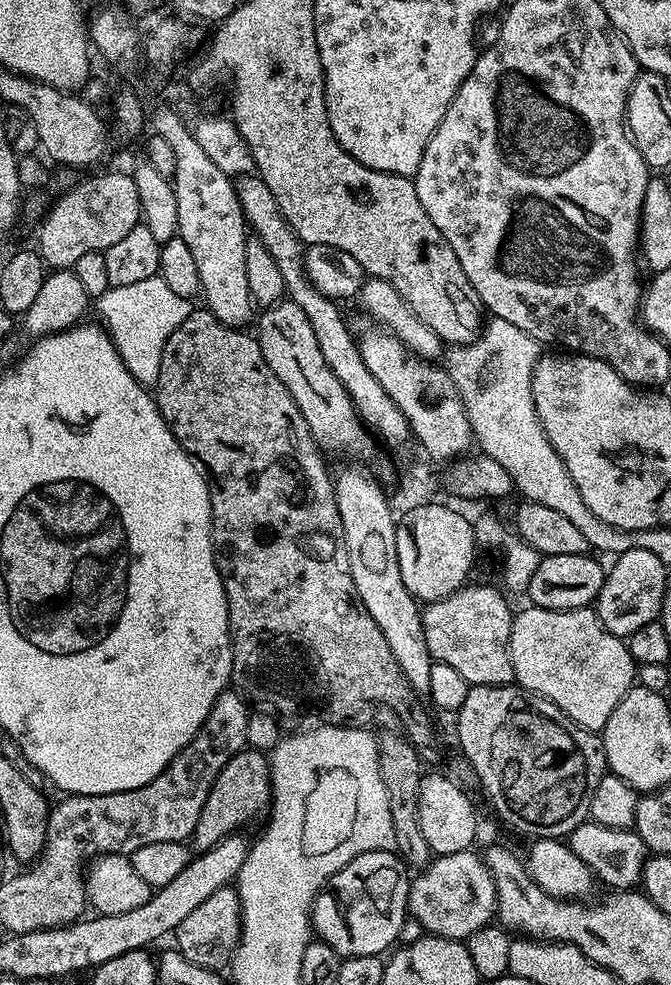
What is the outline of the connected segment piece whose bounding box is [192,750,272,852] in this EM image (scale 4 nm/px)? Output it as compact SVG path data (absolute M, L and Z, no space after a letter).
M245 750L239 752L218 774L210 794L206 798L206 806L202 806L202 814L198 814L198 824L192 835L197 851L208 850L226 836L239 831L240 826L248 824L260 811L269 807L272 799L272 769L270 760L263 752Z

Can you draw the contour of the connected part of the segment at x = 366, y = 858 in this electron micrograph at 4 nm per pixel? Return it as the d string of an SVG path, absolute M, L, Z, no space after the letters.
M395 851L358 854L349 864L342 866L338 874L331 876L328 887L317 894L312 907L312 927L315 935L325 940L342 958L380 956L387 953L397 943L399 931L408 916L409 887L409 869Z

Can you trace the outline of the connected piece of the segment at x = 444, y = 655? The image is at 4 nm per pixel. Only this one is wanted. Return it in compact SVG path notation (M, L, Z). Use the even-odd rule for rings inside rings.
M471 584L446 598L431 601L423 609L426 646L435 663L454 666L454 670L458 670L458 674L462 674L470 686L511 685L514 666L508 647L514 608L508 605L509 597L499 587L496 589L487 588L484 584Z

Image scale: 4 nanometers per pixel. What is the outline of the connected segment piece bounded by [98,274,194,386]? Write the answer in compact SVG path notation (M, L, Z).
M157 274L127 286L105 289L98 304L101 321L136 381L154 386L161 366L162 350L174 332L194 310L191 301L175 294Z

